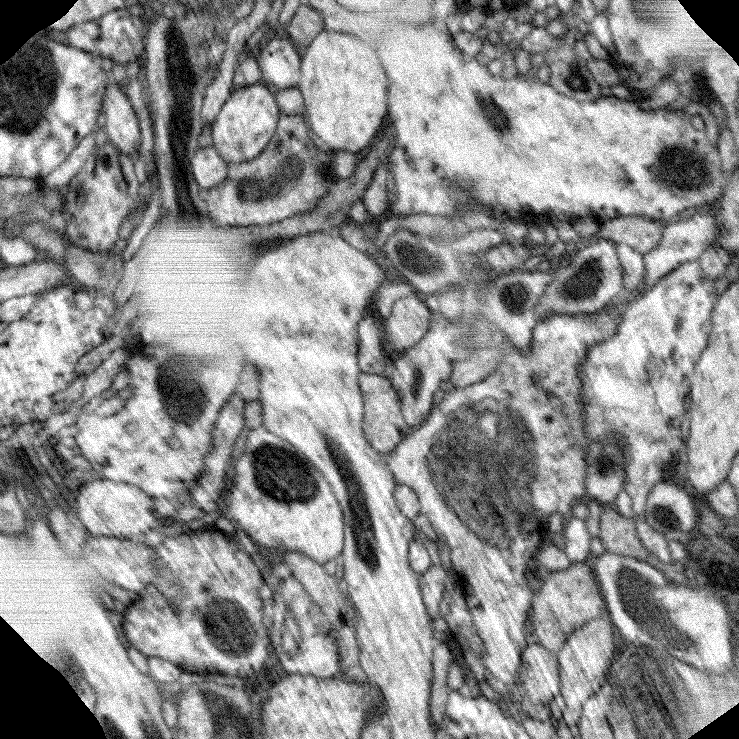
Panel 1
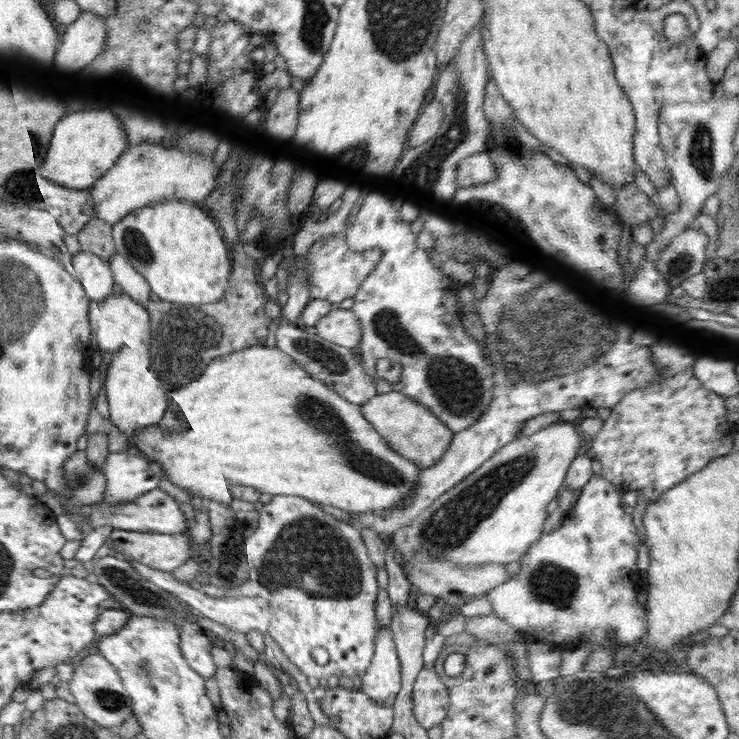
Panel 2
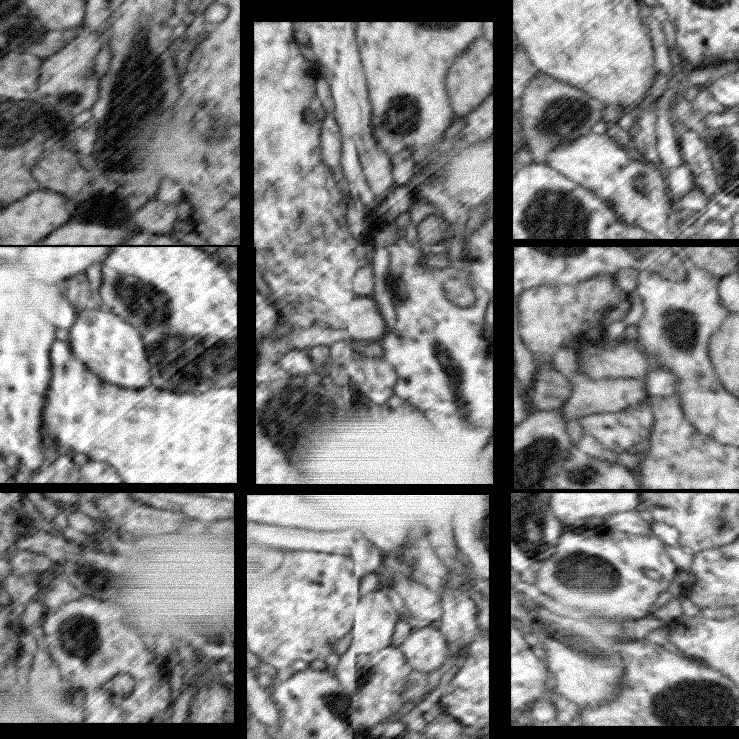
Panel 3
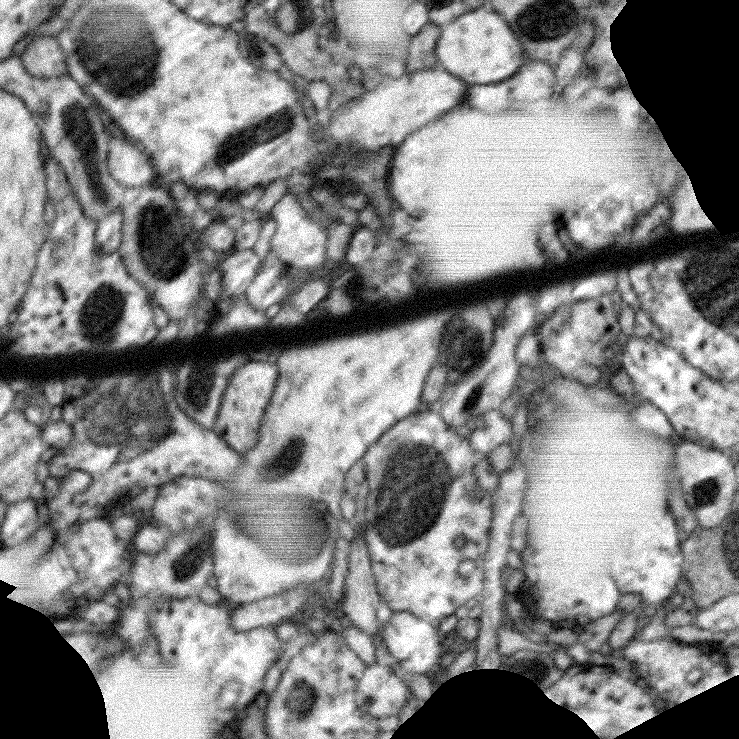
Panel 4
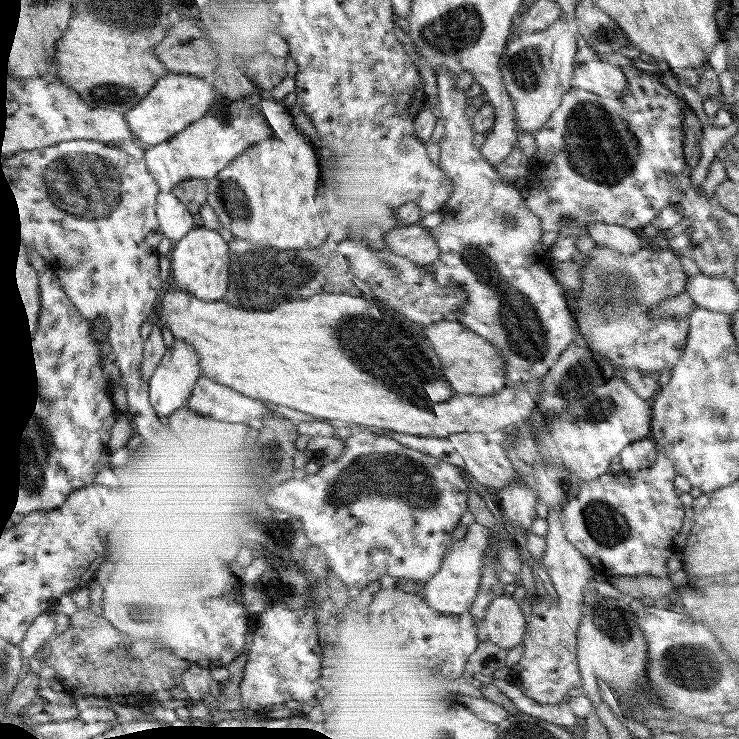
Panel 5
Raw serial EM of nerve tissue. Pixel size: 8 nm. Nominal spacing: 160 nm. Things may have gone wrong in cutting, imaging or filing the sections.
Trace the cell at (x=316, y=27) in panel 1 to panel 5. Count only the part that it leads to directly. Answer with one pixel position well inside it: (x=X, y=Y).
(x=194, y=194)

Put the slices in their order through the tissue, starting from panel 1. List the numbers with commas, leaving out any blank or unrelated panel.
1, 4, 2, 5, 3

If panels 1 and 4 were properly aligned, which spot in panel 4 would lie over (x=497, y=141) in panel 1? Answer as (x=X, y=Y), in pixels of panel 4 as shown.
(x=289, y=138)

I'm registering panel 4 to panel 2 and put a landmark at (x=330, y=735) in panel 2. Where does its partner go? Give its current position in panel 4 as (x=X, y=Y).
(x=492, y=647)

